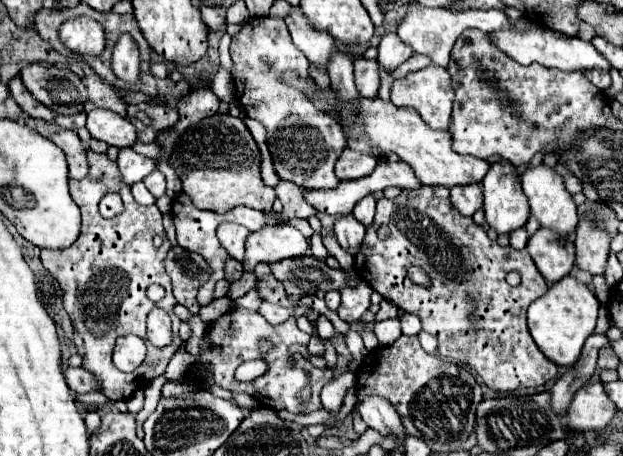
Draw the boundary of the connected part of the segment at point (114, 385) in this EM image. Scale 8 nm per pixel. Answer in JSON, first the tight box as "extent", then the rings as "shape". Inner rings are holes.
{"extent":[40,151,182,403],"shape":[[[88,151],[88,161],[88,175],[80,181],[70,181],[70,195],[82,211],[82,233],[78,241],[68,249],[42,249],[40,259],[62,287],[64,309],[74,325],[74,345],[82,357],[82,367],[100,381],[100,393],[104,393],[110,403],[116,403],[130,399],[134,391],[144,389],[152,379],[166,371],[172,355],[182,345],[182,339],[178,335],[182,321],[174,315],[176,303],[170,287],[170,277],[164,269],[164,259],[172,245],[162,227],[162,213],[156,205],[144,207],[134,201],[130,187],[122,183],[118,165],[112,163],[106,153]],[[108,193],[118,193],[124,199],[124,211],[112,219],[100,217],[98,211],[100,199]],[[152,283],[166,289],[166,295],[158,301],[158,305],[146,297],[146,289]],[[152,307],[162,307],[166,313],[170,313],[174,323],[174,341],[164,349],[158,349],[146,341],[146,315]],[[130,333],[142,337],[148,343],[148,353],[146,361],[138,369],[132,373],[122,373],[112,363],[112,349],[118,335]]]}

